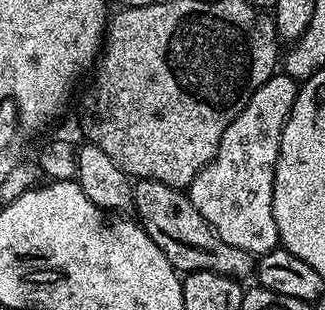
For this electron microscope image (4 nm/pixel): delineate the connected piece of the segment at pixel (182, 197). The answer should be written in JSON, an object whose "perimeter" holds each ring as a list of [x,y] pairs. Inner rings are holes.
{"perimeter":[[[141,179],[133,185],[132,208],[137,209],[136,220],[147,231],[147,235],[167,255],[173,268],[182,274],[203,271],[215,271],[219,275],[245,279],[255,269],[254,254],[243,251],[239,247],[231,247],[231,243],[223,243],[219,235],[195,211],[188,192],[173,189],[167,183],[159,183]]]}

